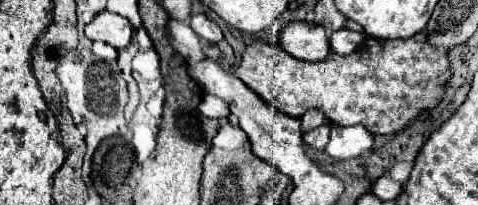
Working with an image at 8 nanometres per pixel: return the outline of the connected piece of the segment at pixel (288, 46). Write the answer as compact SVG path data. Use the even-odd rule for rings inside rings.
M290 22L280 32L277 43L294 58L302 58L308 62L324 60L330 52L324 28L314 22Z

